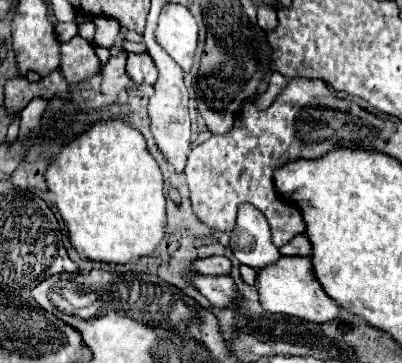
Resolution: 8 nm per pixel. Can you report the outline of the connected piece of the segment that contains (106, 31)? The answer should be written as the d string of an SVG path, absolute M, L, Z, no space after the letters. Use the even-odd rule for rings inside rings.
M87 16L89 20L95 22L97 26L97 34L95 34L95 44L103 46L103 48L111 48L115 38L119 36L119 22L115 18L107 18L107 16Z

